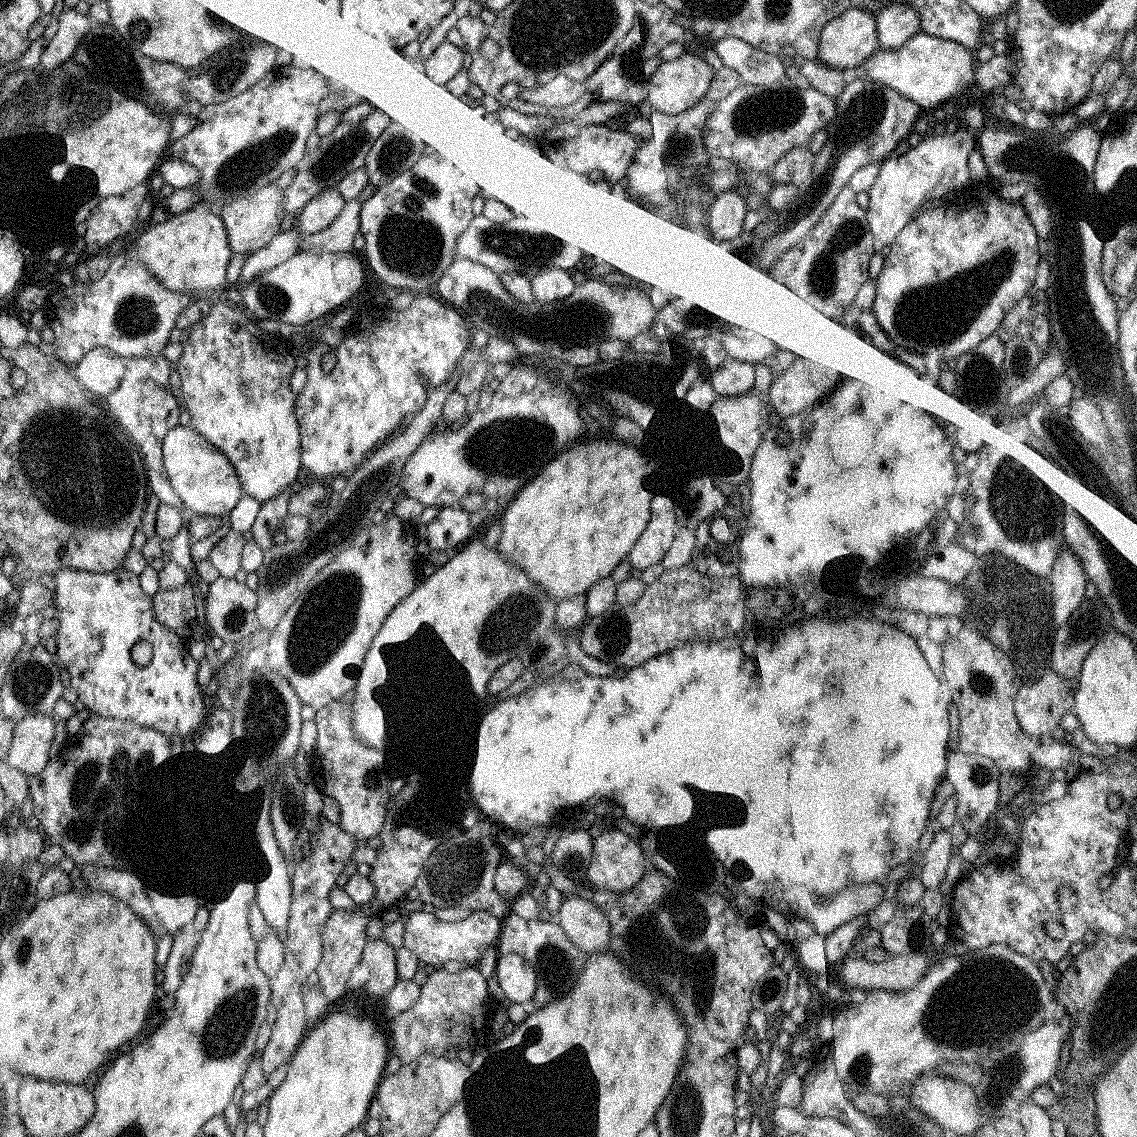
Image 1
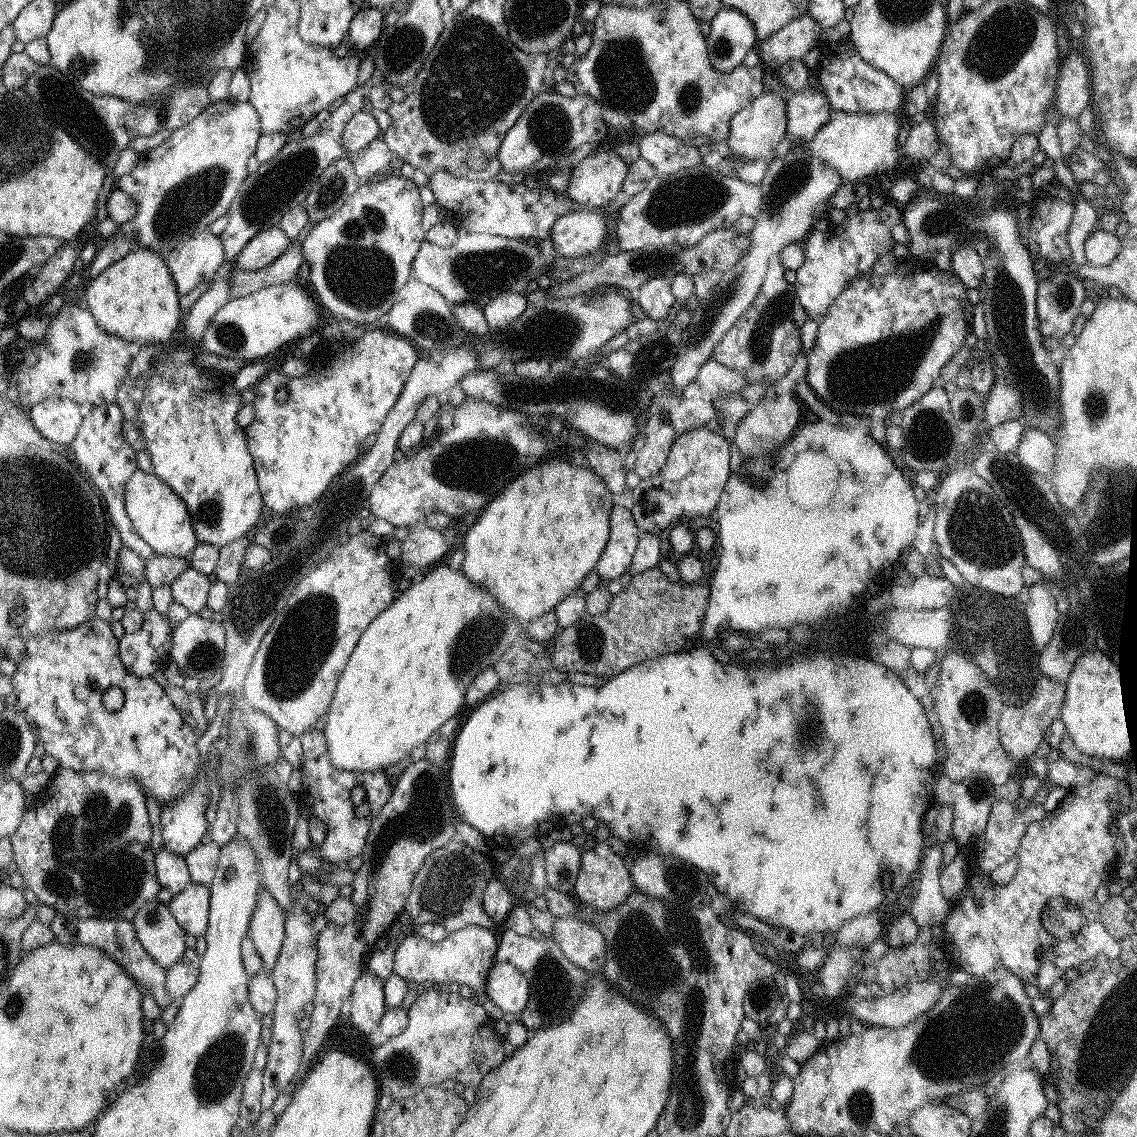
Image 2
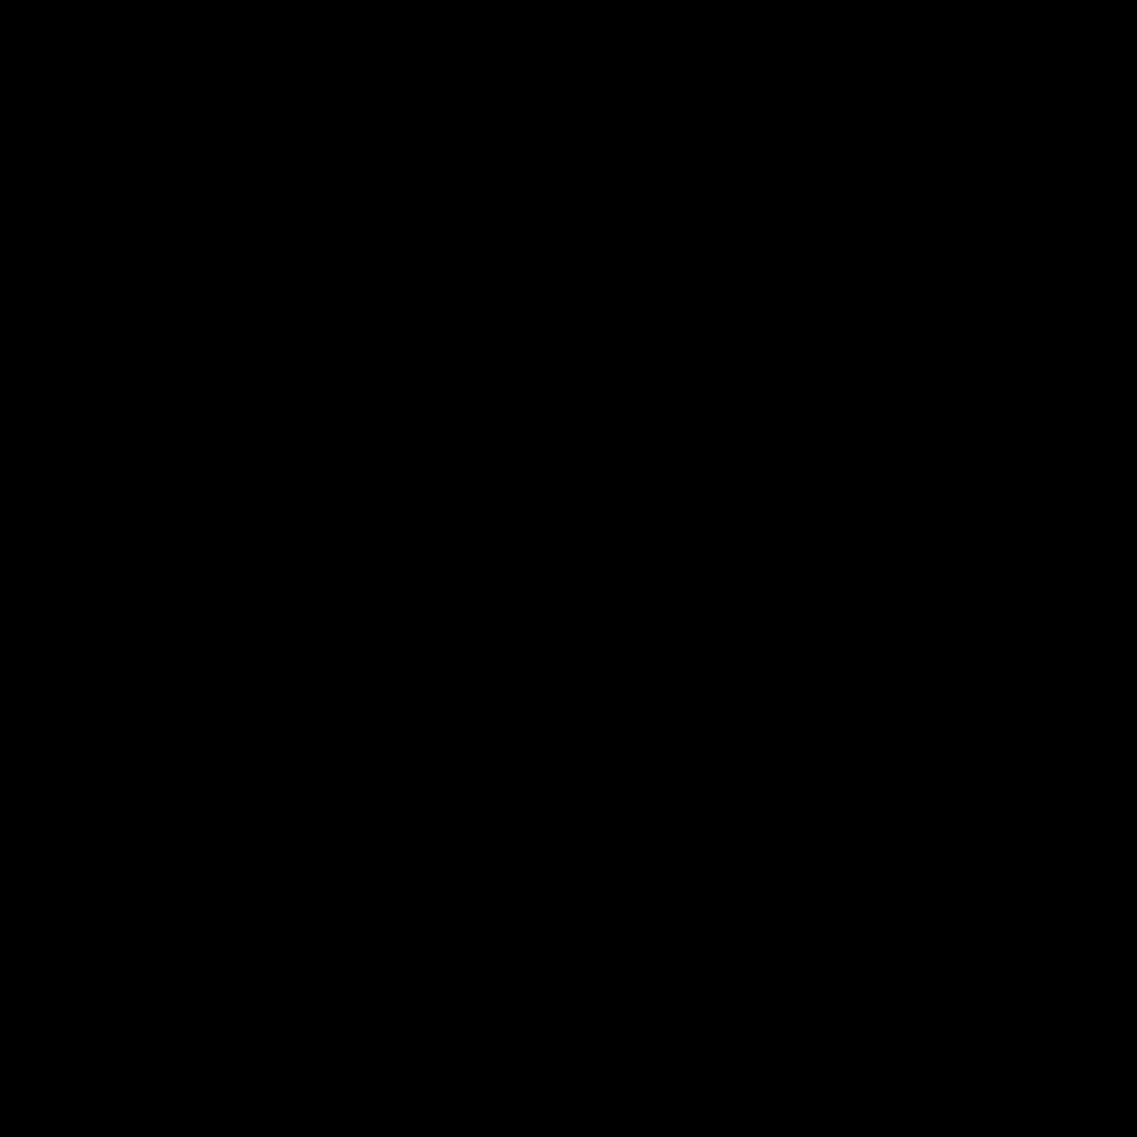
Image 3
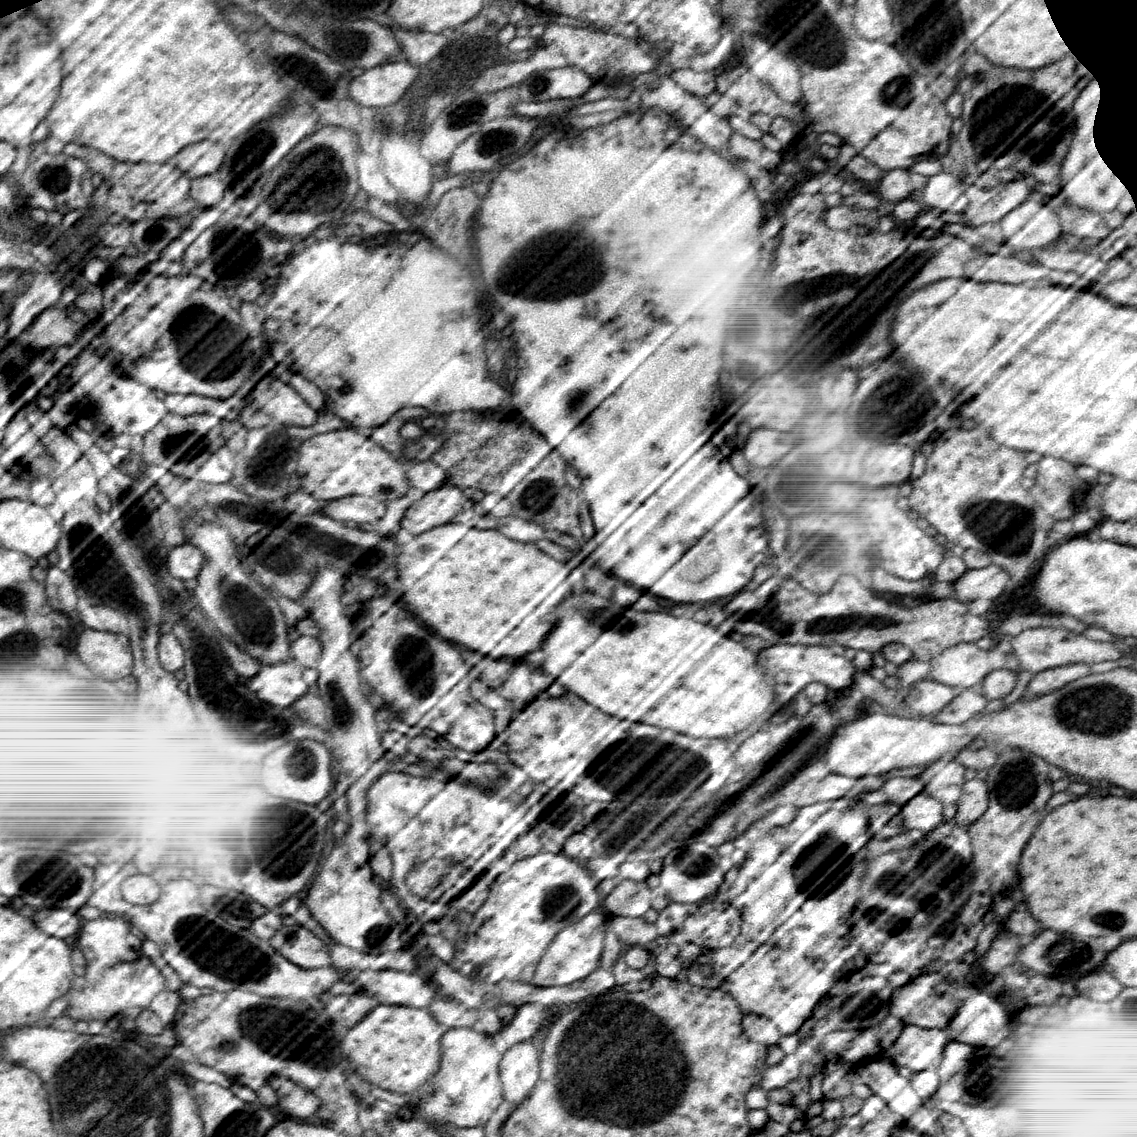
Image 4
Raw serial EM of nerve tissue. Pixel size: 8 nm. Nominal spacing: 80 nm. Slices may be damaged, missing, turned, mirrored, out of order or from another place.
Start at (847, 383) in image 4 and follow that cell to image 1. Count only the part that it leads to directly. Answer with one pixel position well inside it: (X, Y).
(583, 922)

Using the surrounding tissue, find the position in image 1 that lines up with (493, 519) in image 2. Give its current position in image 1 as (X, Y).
(531, 503)

